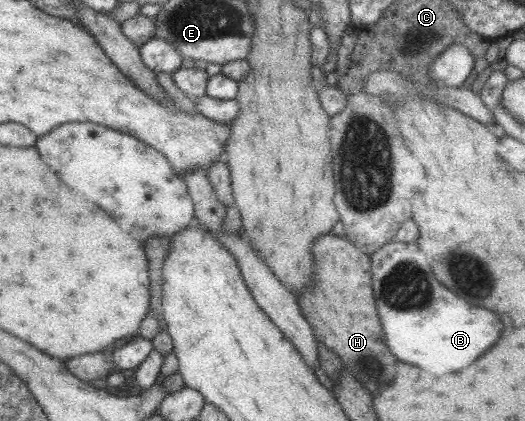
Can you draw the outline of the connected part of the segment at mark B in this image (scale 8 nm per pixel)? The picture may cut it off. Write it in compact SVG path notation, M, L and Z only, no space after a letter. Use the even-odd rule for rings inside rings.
M392 240L369 258L374 306L385 345L396 360L438 376L442 372L462 370L498 338L500 320L486 308L470 306L438 284L416 243Z

